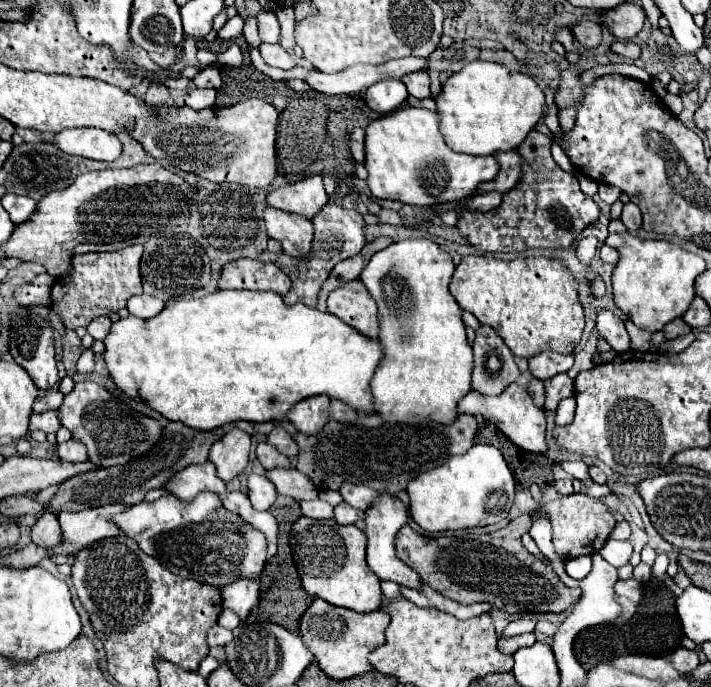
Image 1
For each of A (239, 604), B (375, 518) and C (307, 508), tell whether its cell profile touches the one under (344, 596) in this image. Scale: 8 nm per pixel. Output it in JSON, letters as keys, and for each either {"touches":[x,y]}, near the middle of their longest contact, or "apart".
{"A":"apart","B":{"touches":[366,560]},"C":{"touches":[316,518]}}

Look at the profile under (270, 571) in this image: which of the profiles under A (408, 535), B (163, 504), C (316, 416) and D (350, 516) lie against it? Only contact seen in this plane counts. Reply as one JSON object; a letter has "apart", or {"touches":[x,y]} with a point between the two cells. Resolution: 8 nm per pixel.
{"A":"apart","B":{"touches":[262,570]},"C":"apart","D":"apart"}

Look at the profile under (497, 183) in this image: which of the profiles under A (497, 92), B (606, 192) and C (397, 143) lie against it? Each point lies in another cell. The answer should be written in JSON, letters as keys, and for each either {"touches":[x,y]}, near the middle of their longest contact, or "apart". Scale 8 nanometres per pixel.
{"A":{"touches":[503,150]},"B":"apart","C":{"touches":[493,177]}}

